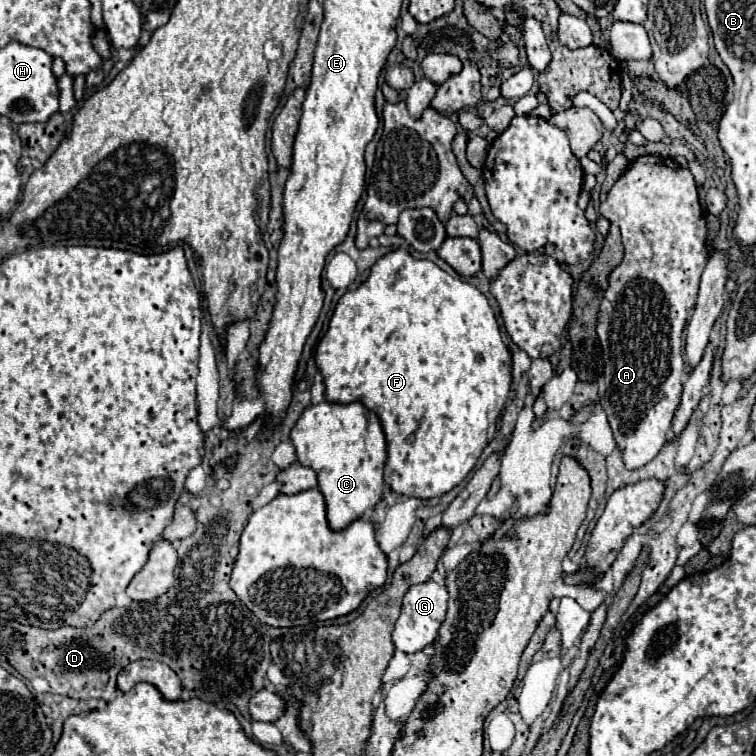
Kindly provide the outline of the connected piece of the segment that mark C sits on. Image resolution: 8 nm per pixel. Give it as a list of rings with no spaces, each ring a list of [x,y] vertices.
[[[322,401],[318,405],[304,409],[304,413],[300,415],[300,419],[296,421],[296,425],[290,433],[290,439],[296,447],[298,461],[304,467],[314,469],[318,475],[318,489],[322,491],[322,495],[326,499],[326,517],[328,517],[328,525],[332,529],[336,529],[336,531],[344,529],[354,519],[362,517],[366,513],[366,509],[374,507],[380,501],[382,487],[384,487],[382,471],[384,471],[384,463],[386,463],[386,437],[382,431],[382,423],[374,411],[366,409],[358,401],[346,403],[346,405]]]

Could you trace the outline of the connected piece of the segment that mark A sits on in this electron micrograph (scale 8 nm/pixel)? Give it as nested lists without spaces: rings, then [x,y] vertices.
[[[642,155],[608,191],[604,203],[600,203],[600,215],[610,223],[616,223],[622,231],[624,259],[610,273],[608,289],[604,291],[596,333],[602,345],[604,357],[604,403],[602,409],[608,417],[610,429],[622,451],[626,469],[640,469],[650,463],[664,447],[672,413],[680,405],[680,393],[684,383],[682,361],[682,331],[688,323],[690,309],[696,305],[700,275],[706,267],[706,221],[698,203],[698,189],[688,169],[680,167],[670,157]]]

